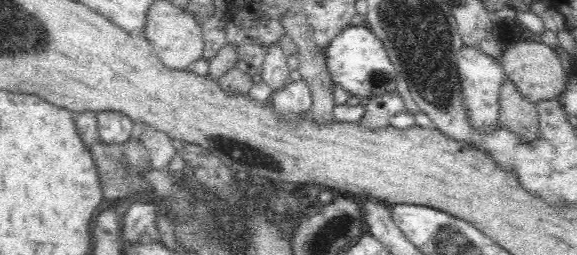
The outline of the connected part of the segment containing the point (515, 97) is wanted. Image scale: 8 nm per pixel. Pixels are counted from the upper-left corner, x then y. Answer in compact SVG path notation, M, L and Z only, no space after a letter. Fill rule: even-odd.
M506 77L500 85L499 120L506 128L520 134L524 142L539 132L537 105L529 101Z

